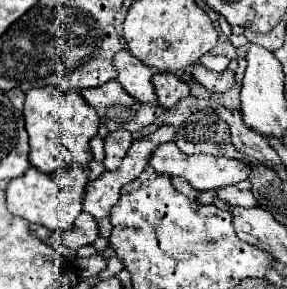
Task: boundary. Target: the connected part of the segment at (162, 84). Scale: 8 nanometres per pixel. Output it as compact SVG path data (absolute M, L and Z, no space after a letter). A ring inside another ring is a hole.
M154 73L152 83L160 105L164 105L166 109L174 107L180 99L190 95L190 87L174 73Z

